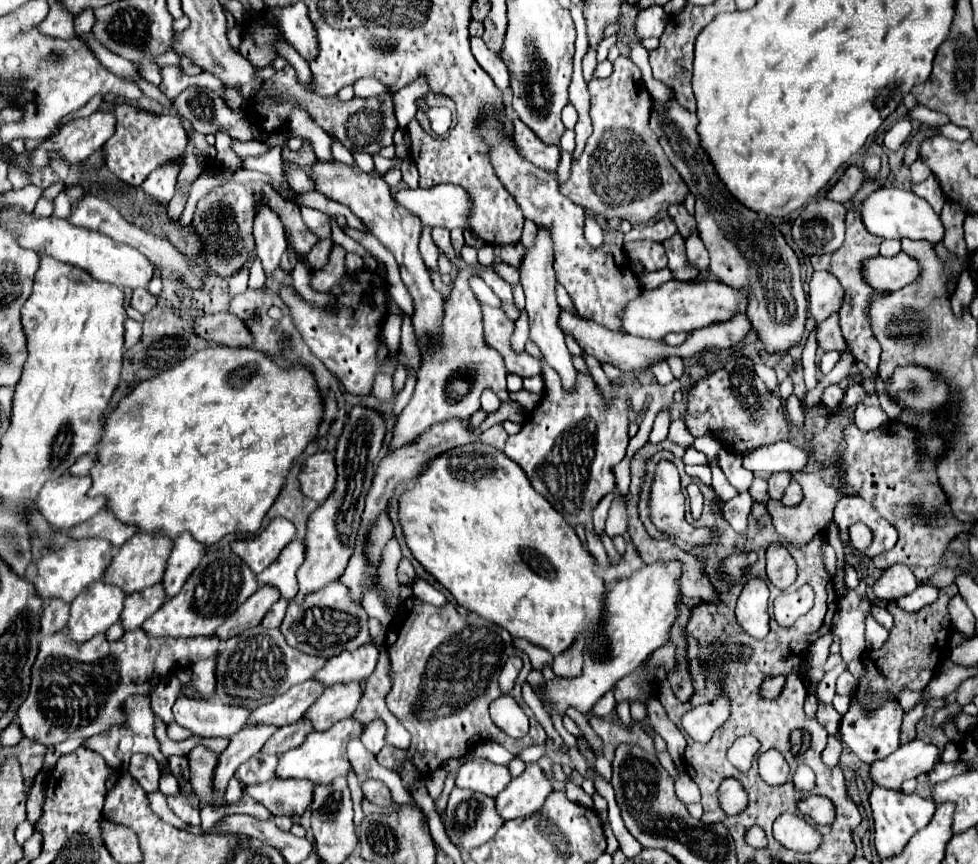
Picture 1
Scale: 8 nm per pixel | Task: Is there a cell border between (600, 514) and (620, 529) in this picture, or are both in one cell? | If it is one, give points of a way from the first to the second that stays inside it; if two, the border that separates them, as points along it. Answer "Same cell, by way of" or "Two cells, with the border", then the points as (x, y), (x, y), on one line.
Two cells, with the border (605, 531), (606, 519), (612, 501), (614, 500), (614, 494)

